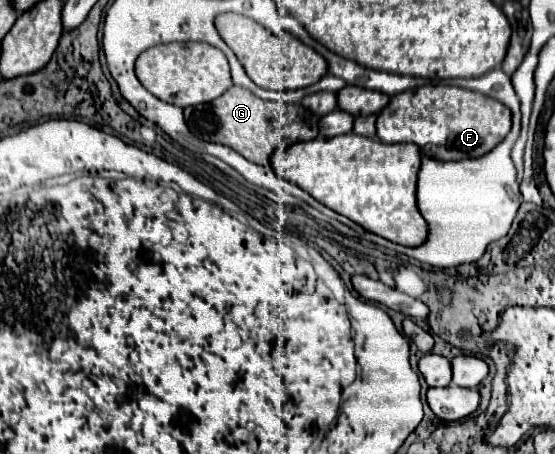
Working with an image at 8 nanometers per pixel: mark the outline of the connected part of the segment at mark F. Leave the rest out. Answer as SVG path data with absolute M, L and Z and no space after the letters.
M426 84L392 96L388 108L384 108L376 120L382 142L414 142L424 156L436 160L482 158L506 138L510 128L512 114L508 106L480 92L446 84Z

